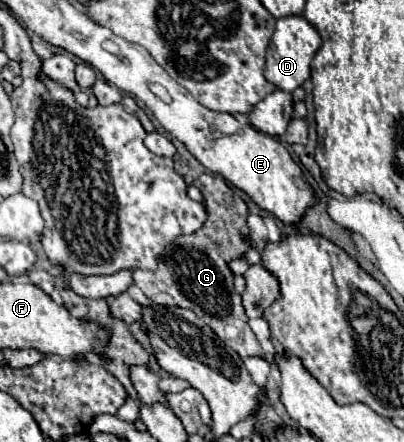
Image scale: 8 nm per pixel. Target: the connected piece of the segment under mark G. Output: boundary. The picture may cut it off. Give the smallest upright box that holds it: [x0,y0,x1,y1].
[133,175,263,357]

